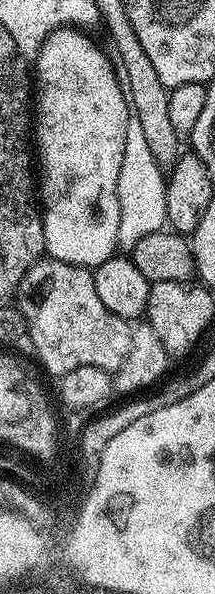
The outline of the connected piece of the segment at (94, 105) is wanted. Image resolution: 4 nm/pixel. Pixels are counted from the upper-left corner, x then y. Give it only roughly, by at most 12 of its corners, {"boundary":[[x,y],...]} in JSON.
{"boundary":[[86,31],[34,57],[46,255],[116,255],[133,115]]}

